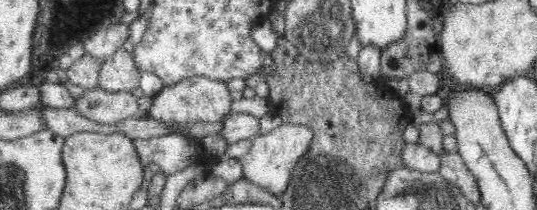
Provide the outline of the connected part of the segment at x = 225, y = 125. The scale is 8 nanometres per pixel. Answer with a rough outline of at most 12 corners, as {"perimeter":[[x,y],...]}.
{"perimeter":[[229,111],[218,122],[228,145],[258,136],[258,118]]}

